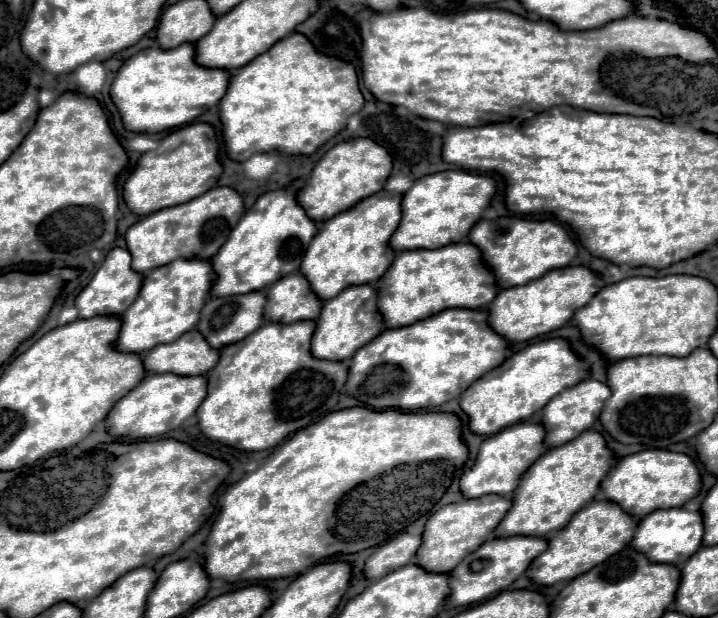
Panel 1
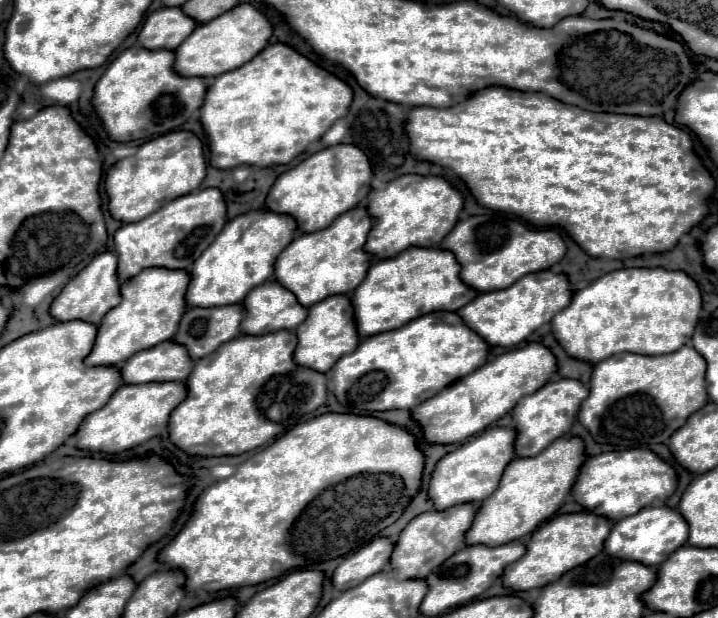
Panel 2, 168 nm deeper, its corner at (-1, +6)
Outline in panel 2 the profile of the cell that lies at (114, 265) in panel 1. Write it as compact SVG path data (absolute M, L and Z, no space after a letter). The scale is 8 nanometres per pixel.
M111 251L99 253L93 257L93 261L81 269L65 287L63 291L55 297L51 305L51 315L57 317L59 321L89 321L89 323L101 323L101 317L113 309L121 301L121 285L119 285L119 273L117 273L117 255Z

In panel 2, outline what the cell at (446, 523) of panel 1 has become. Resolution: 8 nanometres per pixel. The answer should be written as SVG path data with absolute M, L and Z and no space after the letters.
M461 503L453 505L443 511L427 511L417 515L403 531L395 545L393 557L391 557L391 569L395 577L399 579L423 579L427 577L437 565L445 563L455 551L459 551L465 545L465 535L471 529L471 523L479 511L479 505L475 503Z

